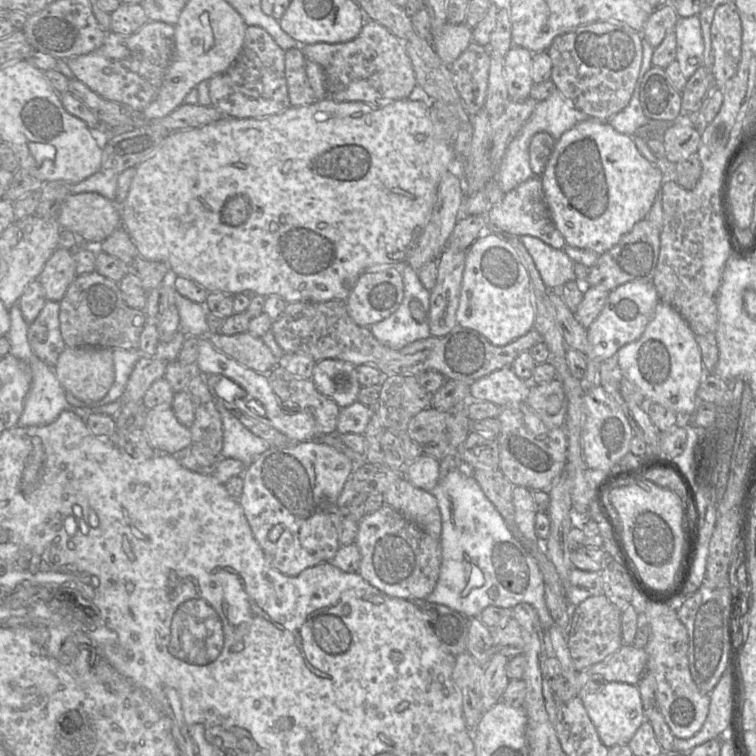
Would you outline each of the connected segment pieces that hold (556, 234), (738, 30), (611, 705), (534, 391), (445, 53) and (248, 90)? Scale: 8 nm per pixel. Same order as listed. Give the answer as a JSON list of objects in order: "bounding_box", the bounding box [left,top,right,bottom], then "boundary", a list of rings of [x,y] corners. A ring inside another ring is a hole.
[{"bounding_box":[486,175,566,249],"boundary":[[[534,175],[513,190],[505,193],[502,202],[491,205],[486,216],[488,221],[503,233],[514,236],[534,236],[555,249],[564,249],[566,245],[564,237],[551,218],[543,191],[541,176]]]},{"bounding_box":[710,2,742,88],"boundary":[[[734,2],[717,7],[710,28],[712,74],[718,88],[736,73],[742,45],[742,24]]]},{"bounding_box":[578,682,646,748],"boundary":[[[607,682],[600,691],[578,694],[595,726],[601,742],[611,748],[615,745],[627,745],[637,729],[646,720],[641,696],[636,685],[623,682]]]},{"bounding_box":[525,379,568,427],"boundary":[[[559,379],[543,384],[530,383],[530,391],[525,403],[537,413],[546,426],[564,427],[568,400]]]},{"bounding_box":[431,22,472,66],"boundary":[[[447,22],[431,43],[441,60],[450,66],[472,41],[472,29],[465,22],[461,24]]]},{"bounding_box":[208,26,290,117],"boundary":[[[247,26],[242,49],[234,62],[208,81],[212,106],[223,116],[266,117],[290,107],[285,77],[285,51],[259,26]]]}]

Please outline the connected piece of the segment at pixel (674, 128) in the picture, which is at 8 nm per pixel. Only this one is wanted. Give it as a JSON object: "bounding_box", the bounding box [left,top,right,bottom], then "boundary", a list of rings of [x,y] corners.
{"bounding_box":[664,120,700,163],"boundary":[[[686,120],[674,122],[664,134],[666,160],[677,163],[697,153],[700,141],[700,130]]]}

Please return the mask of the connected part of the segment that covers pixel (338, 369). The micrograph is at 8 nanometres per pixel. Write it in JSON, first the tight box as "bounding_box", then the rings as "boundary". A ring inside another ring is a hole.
{"bounding_box":[312,359,361,408],"boundary":[[[324,359],[315,365],[312,378],[317,390],[345,408],[357,401],[361,385],[357,367],[338,359]]]}

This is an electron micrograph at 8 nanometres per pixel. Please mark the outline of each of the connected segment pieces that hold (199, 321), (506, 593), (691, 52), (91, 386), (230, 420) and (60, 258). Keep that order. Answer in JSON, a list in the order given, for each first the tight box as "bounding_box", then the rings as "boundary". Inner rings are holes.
[{"bounding_box":[174,291,210,337],"boundary":[[[174,291],[174,302],[180,317],[180,330],[187,336],[201,337],[210,332],[205,303],[195,303]]]},{"bounding_box":[410,468,554,630],"boundary":[[[458,468],[445,477],[439,478],[437,485],[430,491],[437,499],[442,518],[440,536],[442,561],[433,592],[425,599],[410,601],[413,601],[418,607],[426,603],[445,605],[468,618],[478,617],[488,606],[512,609],[517,604],[528,603],[537,611],[542,626],[548,630],[554,621],[545,602],[545,586],[540,567],[514,537],[505,520],[486,497],[469,469]]]},{"bounding_box":[674,17,704,79],"boundary":[[[679,17],[674,31],[677,39],[676,61],[683,75],[689,79],[703,66],[704,61],[704,41],[699,17]]]},{"bounding_box":[53,346,114,402],"boundary":[[[88,346],[66,347],[53,367],[54,373],[65,391],[71,392],[83,402],[98,402],[114,382],[113,350]]]},{"bounding_box":[215,398,271,466],"boundary":[[[216,398],[215,404],[221,414],[223,424],[222,458],[234,458],[250,466],[262,453],[271,446],[264,439],[256,436],[239,419],[237,419]]]},{"bounding_box":[37,247,77,302],"boundary":[[[58,247],[37,278],[44,289],[47,301],[60,302],[70,284],[77,277],[73,254],[74,250]]]}]

